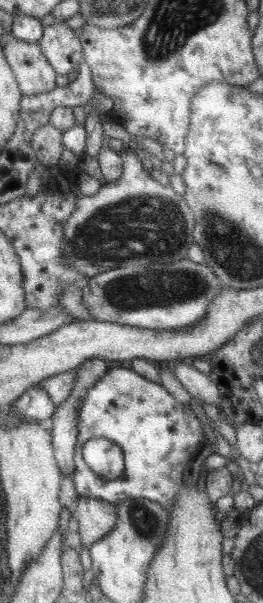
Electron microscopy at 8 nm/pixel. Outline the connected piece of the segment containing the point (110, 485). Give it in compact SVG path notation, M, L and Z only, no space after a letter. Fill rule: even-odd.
M115 367L109 368L99 381L87 390L87 397L79 403L76 409L76 418L77 441L74 447L73 473L70 478L78 496L94 497L111 504L128 497L137 497L158 503L167 511L172 508L176 495L188 480L185 477L185 466L191 457L195 456L199 443L203 441L202 425L188 405L176 403L160 384L143 379L131 369ZM93 437L109 439L121 449L124 467L119 478L110 480L101 478L89 470L83 462L82 445Z

